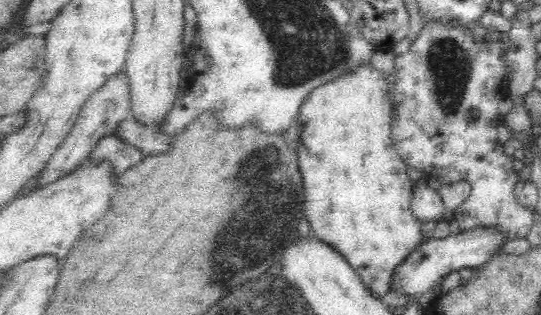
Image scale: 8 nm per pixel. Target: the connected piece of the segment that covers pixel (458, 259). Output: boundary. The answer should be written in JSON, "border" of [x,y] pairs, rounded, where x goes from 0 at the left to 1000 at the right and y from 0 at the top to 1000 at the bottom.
{"border":[[[915,717],[880,721],[865,727],[863,733],[852,733],[848,743],[830,743],[821,759],[797,759],[784,768],[769,797],[763,797],[747,832],[741,835],[741,848],[734,854],[732,905],[726,917],[745,921],[752,949],[771,943],[778,933],[791,933],[797,924],[797,911],[808,908],[813,892],[834,867],[837,857],[856,854],[858,848],[882,851],[889,841],[896,841],[917,819],[922,806],[932,806],[935,781],[948,765],[946,746],[926,724]]]}

